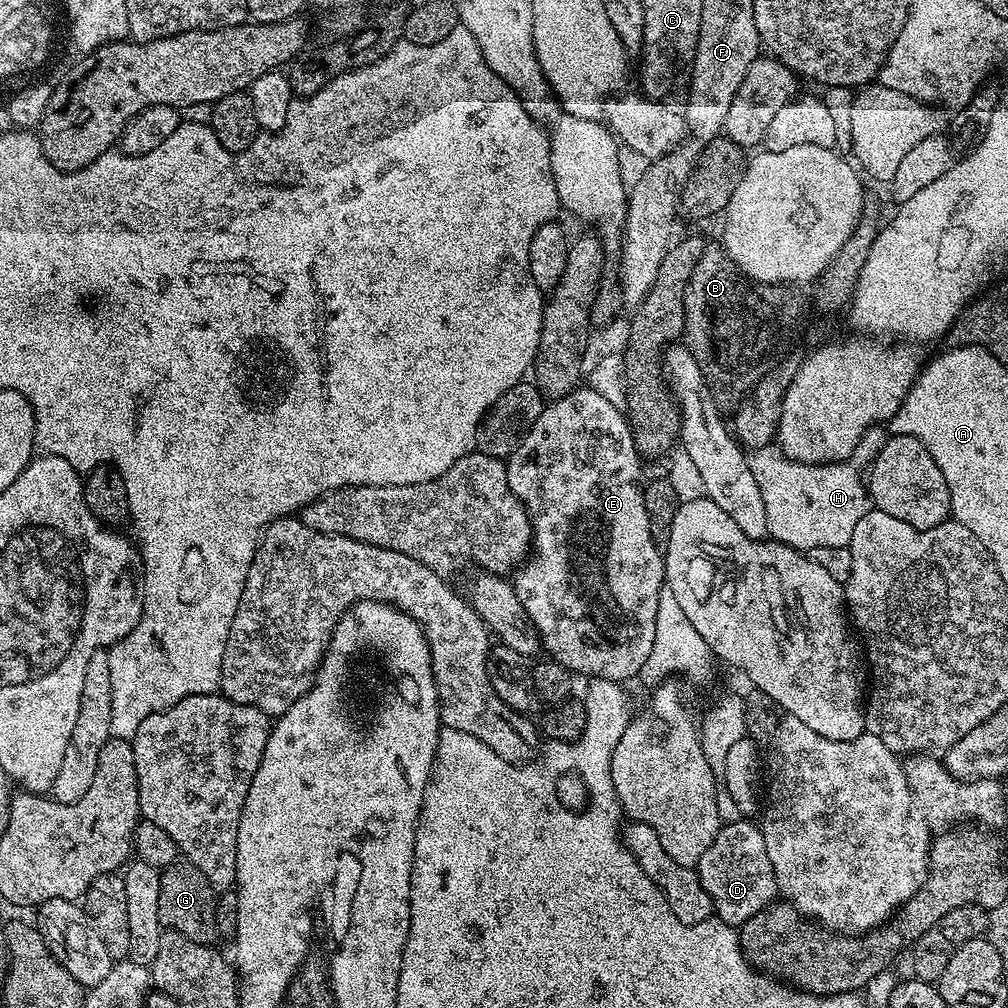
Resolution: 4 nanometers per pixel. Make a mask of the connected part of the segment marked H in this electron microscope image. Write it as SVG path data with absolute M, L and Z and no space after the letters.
M776 446L755 449L750 463L766 506L768 536L801 550L847 547L858 518L870 508L865 477L862 472L860 476L854 461L849 458L831 463L805 462L792 459Z

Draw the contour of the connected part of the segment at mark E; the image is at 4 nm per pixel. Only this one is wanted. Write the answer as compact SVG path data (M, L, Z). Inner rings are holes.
M577 386L565 396L555 397L551 402L545 403L538 422L534 422L534 426L526 434L523 442L511 456L507 457L506 463L510 490L528 509L534 533L532 564L525 563L515 573L517 576L516 580L514 579L520 605L524 607L524 616L536 625L543 647L547 651L548 648L552 651L549 652L551 659L564 664L569 672L573 674L581 672L586 676L585 678L600 677L625 682L624 680L638 675L640 671L649 667L648 656L654 650L655 618L658 616L660 592L666 587L666 581L661 549L657 548L656 543L650 538L650 522L646 522L644 489L640 480L642 457L636 450L636 443L632 437L632 425L628 423L627 415L621 409L619 412L618 409L620 408L616 402L608 400L598 390L589 386Z

